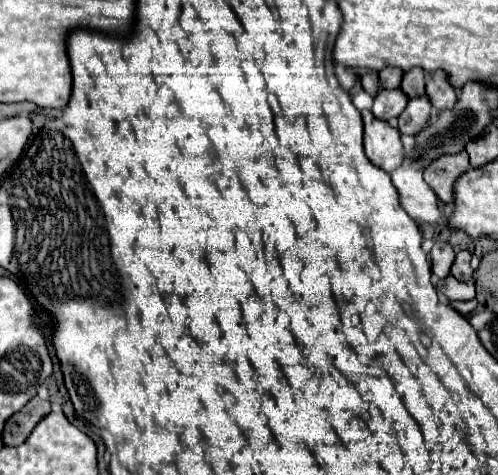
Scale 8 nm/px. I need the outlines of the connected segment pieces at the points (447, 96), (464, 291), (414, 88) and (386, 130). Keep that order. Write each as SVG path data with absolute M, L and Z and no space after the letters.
M444 71L428 73L428 77L426 77L426 93L428 93L432 105L438 111L450 109L456 103L456 89L452 87L452 83L448 81L448 75Z
M448 275L446 279L440 279L436 287L438 287L438 291L440 291L448 301L470 301L470 299L476 297L474 283L472 283L472 281L462 283L462 281L454 279L452 275Z
M418 67L404 73L400 87L410 99L418 97L418 95L424 95L424 75L426 75L426 71L418 71Z
M368 109L362 111L362 119L364 119L366 157L386 173L400 167L404 159L400 131L392 127L388 121L376 119Z

